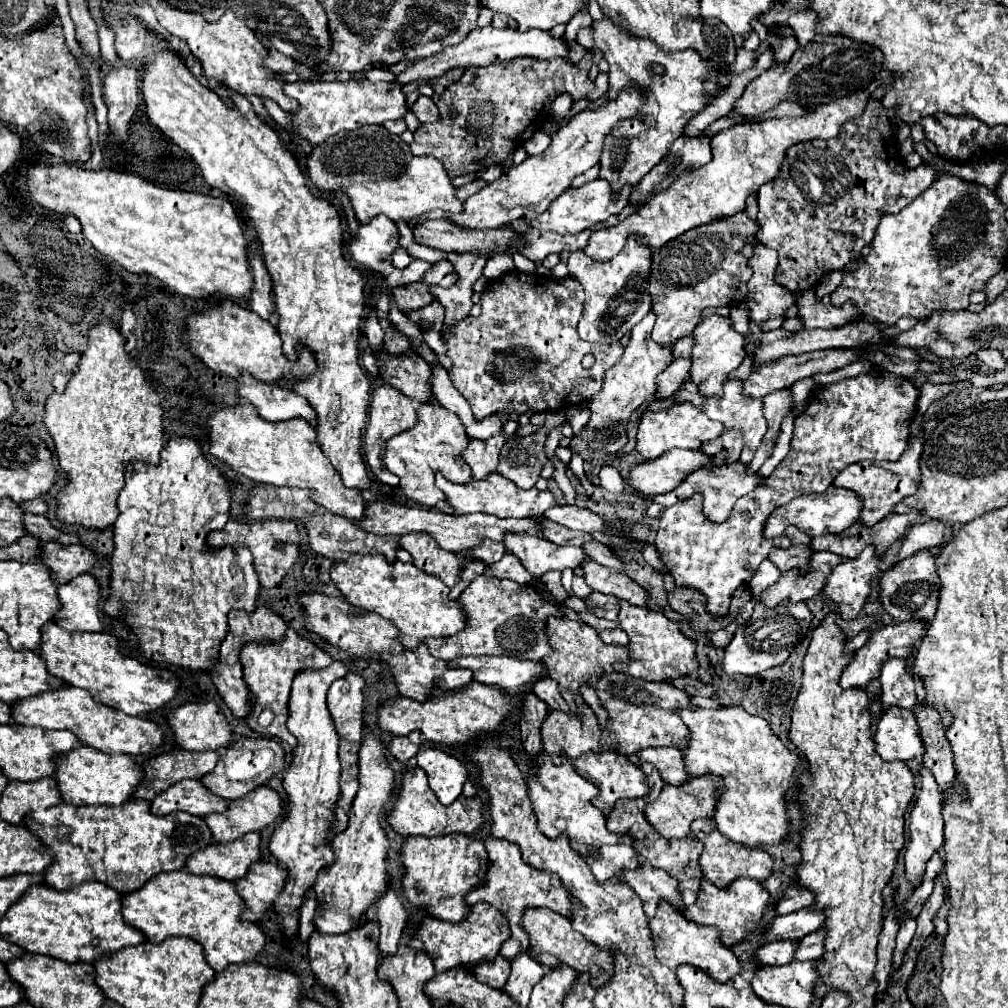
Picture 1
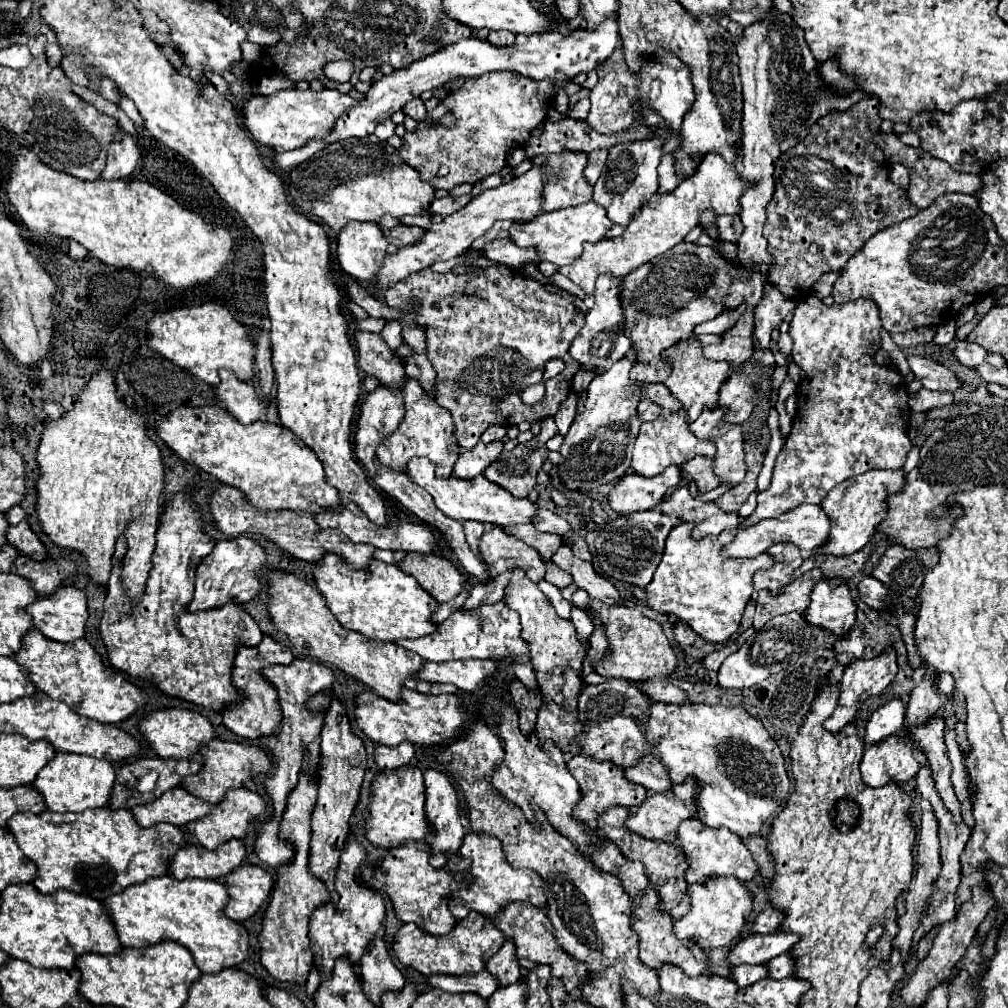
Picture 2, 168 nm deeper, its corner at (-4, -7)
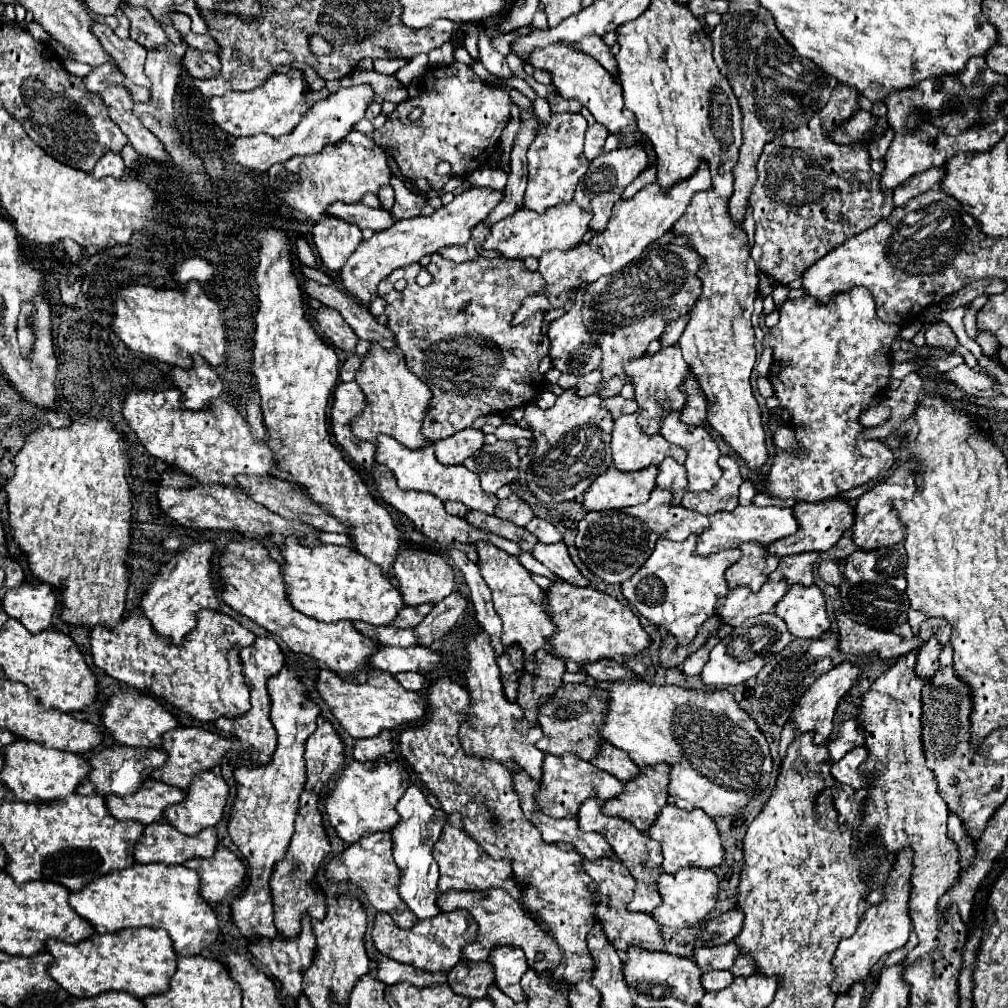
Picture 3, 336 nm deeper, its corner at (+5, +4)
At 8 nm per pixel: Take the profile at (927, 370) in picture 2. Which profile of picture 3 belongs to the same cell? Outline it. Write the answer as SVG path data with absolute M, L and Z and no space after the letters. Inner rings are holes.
M958 365L956 371L948 371L942 373L936 381L954 381L960 389L964 389L968 395L976 395L976 397L994 397L1000 393L1000 385L994 383L990 377L986 377L984 373L976 373L972 371L968 365Z

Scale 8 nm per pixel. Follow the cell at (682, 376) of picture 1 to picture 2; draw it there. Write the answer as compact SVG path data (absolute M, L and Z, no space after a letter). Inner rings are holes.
M641 400L639 402L639 420L655 420L659 416L661 408L657 404L653 404L651 400Z

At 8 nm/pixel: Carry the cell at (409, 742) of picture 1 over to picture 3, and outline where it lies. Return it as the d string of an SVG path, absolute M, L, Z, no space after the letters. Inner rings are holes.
M382 731L382 735L370 739L356 739L354 743L354 759L356 761L374 761L394 749L394 739L390 731Z

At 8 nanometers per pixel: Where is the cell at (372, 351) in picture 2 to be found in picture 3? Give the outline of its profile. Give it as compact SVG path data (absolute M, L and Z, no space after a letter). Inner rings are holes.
M322 307L314 313L314 317L320 323L320 329L324 331L324 335L340 349L344 349L346 353L356 353L356 343L360 341L358 335L354 333L354 329L344 321L344 317L330 307Z

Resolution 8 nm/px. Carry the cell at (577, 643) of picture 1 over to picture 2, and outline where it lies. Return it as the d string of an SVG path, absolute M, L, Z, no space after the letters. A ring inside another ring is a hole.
M513 570L513 576L505 588L503 602L507 608L517 610L517 614L521 616L521 626L523 626L521 634L529 646L529 660L531 660L531 666L537 674L537 682L539 682L543 698L553 700L555 704L561 704L561 702L557 702L557 692L563 688L563 672L567 670L569 660L577 652L587 650L589 646L581 644L577 640L577 632L575 632L573 622L557 616L557 612L551 606L551 602L547 600L547 596L537 588L535 582L531 582L527 578L527 574L523 574L523 570Z

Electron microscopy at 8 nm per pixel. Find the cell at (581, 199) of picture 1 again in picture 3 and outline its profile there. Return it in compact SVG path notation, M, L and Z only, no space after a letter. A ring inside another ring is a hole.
M576 201L562 203L558 207L550 207L546 213L536 213L526 207L518 209L514 215L498 221L492 225L490 235L484 241L484 249L498 249L502 257L508 259L526 259L526 257L540 257L542 251L548 249L570 249L578 241L582 241L584 233L588 231L592 219L592 211L582 209Z

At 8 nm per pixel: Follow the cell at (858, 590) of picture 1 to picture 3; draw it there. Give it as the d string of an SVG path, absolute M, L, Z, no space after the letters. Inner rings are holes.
M790 585L788 595L778 603L774 613L786 621L790 633L798 639L820 637L830 629L826 597L816 585Z

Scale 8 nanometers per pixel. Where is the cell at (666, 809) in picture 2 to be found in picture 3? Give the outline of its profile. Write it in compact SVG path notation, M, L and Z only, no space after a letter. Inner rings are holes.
M662 763L658 767L644 767L638 777L634 777L626 783L624 791L618 797L614 797L602 805L602 813L626 819L642 833L648 833L650 827L654 825L654 819L662 811L662 807L668 805L668 785L670 785L670 767L666 763Z

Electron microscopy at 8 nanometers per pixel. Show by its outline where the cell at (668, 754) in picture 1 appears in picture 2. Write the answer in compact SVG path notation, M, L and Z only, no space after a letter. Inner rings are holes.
M651 754L643 756L641 762L637 762L635 766L625 768L625 778L629 778L633 784L641 784L643 788L653 790L653 792L663 792L673 786L663 764L657 758L653 758Z

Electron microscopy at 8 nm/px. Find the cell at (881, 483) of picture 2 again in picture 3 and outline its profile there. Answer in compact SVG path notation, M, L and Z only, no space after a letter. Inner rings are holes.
M830 497L830 499L818 501L818 503L798 501L794 505L794 515L798 515L800 529L792 537L786 537L786 539L780 539L778 543L768 545L768 551L772 555L786 557L786 555L804 553L804 551L828 551L828 549L832 549L842 539L842 535L848 529L852 529L854 521L856 521L854 505L848 499L840 499L840 497Z

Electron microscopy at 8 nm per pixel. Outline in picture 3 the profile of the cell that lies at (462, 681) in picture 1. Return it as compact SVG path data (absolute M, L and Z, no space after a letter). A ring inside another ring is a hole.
M398 673L396 675L398 683L402 683L402 687L406 687L408 691L422 691L424 689L424 675L418 675L418 673Z

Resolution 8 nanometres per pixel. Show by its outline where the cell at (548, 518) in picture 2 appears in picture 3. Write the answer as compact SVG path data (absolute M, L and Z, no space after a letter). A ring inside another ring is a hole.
M512 493L510 497L506 497L506 499L502 499L498 503L496 515L500 515L502 519L510 519L512 523L522 525L522 527L528 525L530 519L536 517L534 511L532 511L532 507L524 499L520 499L516 493Z

